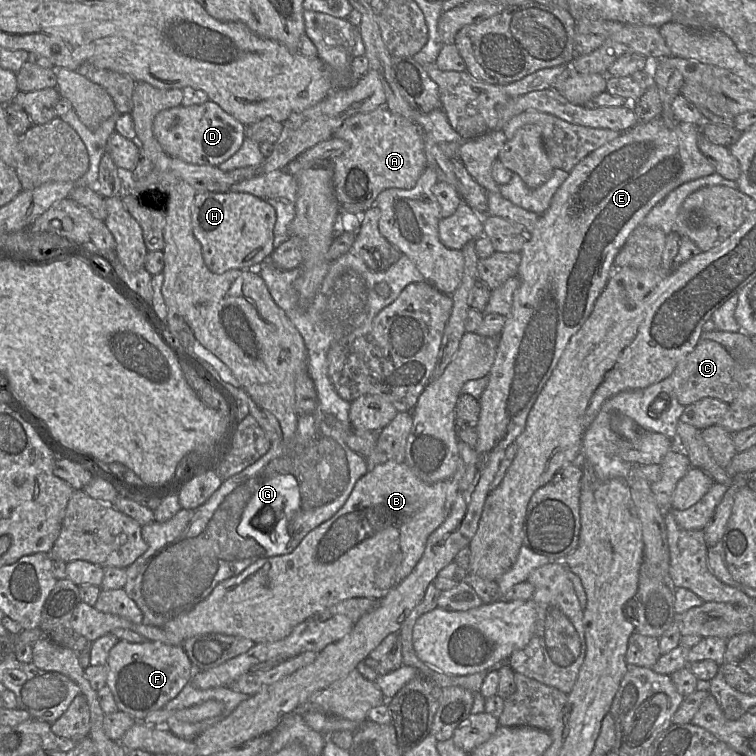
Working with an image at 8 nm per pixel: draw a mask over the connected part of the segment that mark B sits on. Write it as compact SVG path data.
M459 440L458 442L458 449L459 467L457 471L451 478L433 484L422 481L405 462L398 463L391 460L369 469L368 472L355 483L353 490L345 504L330 519L311 530L291 553L269 558L261 558L255 561L240 574L220 582L206 599L199 602L188 612L168 621L162 628L165 631L175 634L183 641L196 635L220 633L248 638L254 641L256 644L275 642L287 637L292 632L294 627L296 627L298 624L341 601L358 597L374 599L383 598L391 589L396 587L404 578L406 578L411 573L424 553L428 537L447 518L451 507L457 497L459 485L465 475L466 468L474 458L475 452L475 450L471 448L470 445L461 440Z

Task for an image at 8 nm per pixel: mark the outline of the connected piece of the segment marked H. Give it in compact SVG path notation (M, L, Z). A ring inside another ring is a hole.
M197 192L192 204L192 231L201 245L205 265L215 274L234 269L257 269L275 249L275 222L275 209L248 193Z

